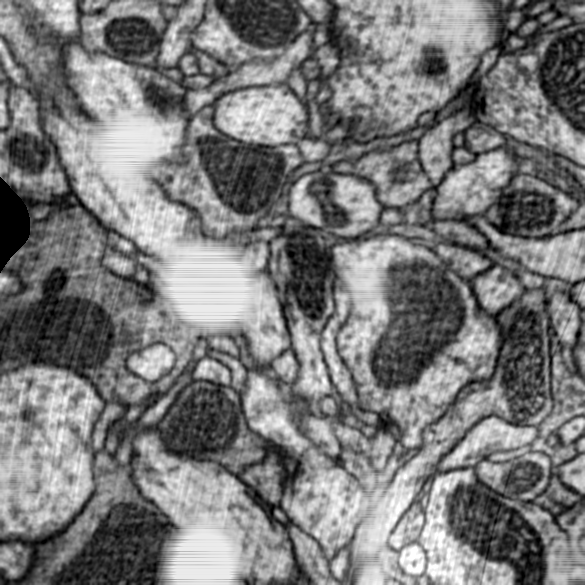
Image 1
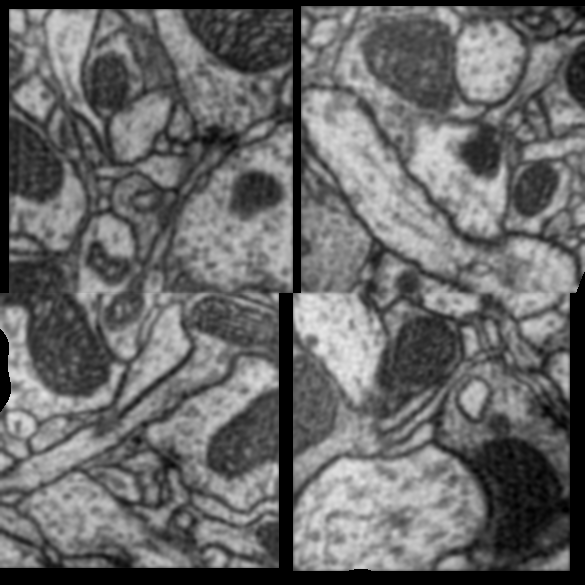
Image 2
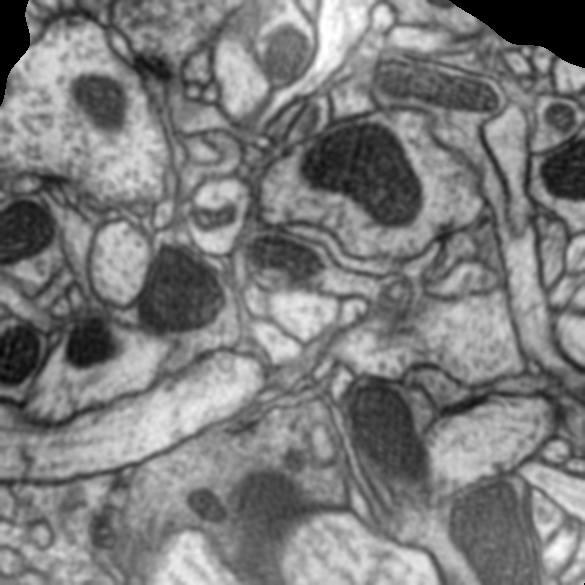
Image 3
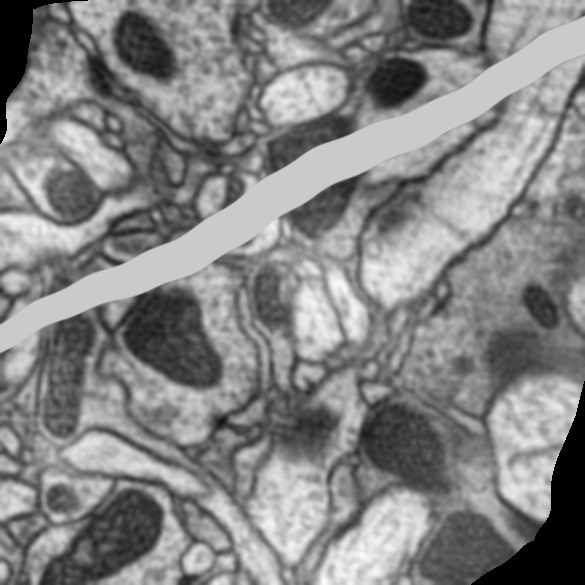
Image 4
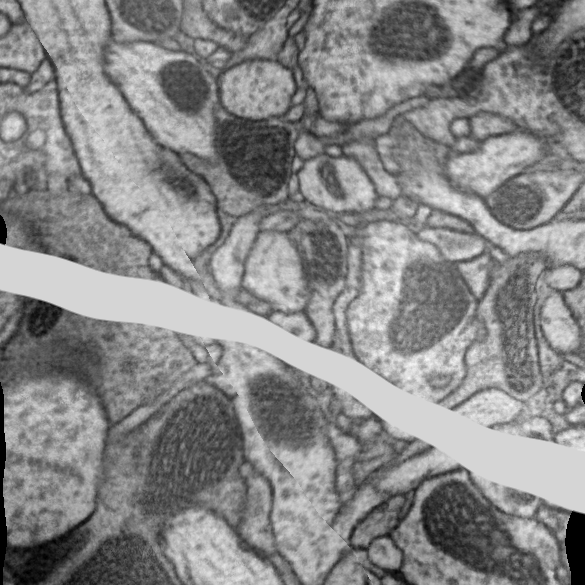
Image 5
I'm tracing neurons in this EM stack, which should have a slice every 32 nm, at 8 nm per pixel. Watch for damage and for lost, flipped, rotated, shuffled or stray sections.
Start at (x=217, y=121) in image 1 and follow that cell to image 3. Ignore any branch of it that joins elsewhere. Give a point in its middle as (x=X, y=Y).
(x=121, y=255)

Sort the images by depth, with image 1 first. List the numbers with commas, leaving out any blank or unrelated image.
1, 2, 3, 4, 5

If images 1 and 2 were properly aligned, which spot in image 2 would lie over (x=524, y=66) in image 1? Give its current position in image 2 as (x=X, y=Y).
(x=260, y=88)

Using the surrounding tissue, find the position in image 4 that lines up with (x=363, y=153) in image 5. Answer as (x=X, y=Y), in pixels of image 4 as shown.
(x=199, y=171)

